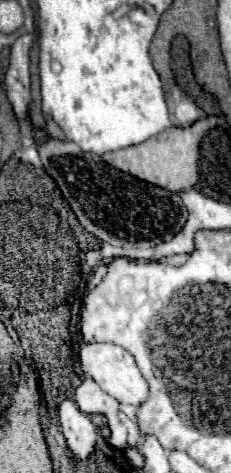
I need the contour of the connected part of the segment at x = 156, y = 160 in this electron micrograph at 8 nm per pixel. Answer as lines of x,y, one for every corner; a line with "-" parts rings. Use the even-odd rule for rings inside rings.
198,120
188,128
168,128
164,130
164,134
158,134
156,138
150,138
140,146
116,150
112,154
104,154
102,158
110,166
128,172
144,182
150,182
154,186
172,192
186,192
194,188
194,184
198,182
198,152
200,152
200,142
208,130
210,130
210,122

